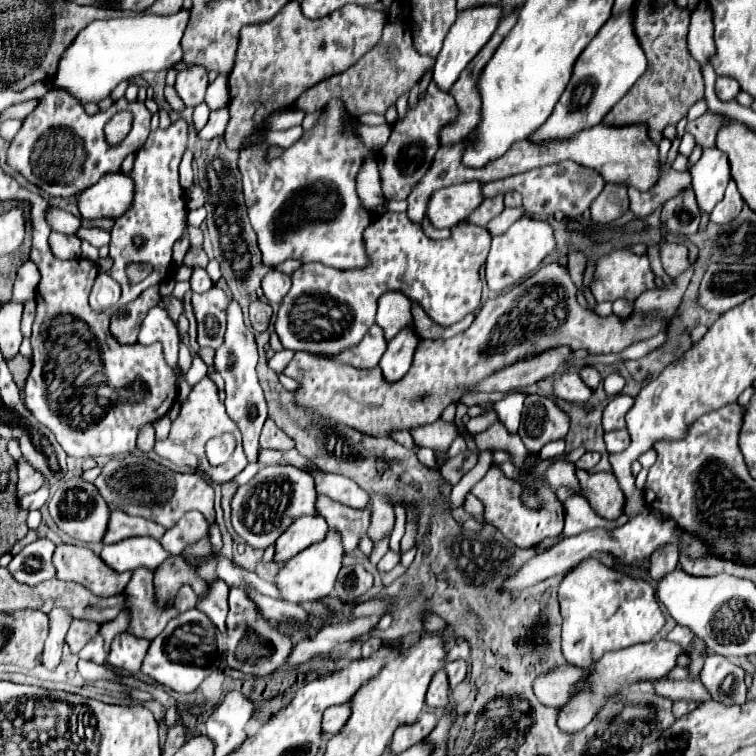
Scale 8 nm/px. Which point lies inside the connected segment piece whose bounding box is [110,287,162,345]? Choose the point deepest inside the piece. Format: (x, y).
(124, 327)

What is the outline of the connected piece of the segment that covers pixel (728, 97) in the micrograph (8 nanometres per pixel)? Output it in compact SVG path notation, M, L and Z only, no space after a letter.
M718 77L716 79L716 95L720 101L732 101L740 91L740 85L732 81L732 77Z

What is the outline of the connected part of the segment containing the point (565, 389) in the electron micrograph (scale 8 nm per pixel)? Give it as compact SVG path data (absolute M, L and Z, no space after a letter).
M566 373L554 379L552 393L556 399L564 399L572 403L586 403L592 397L592 391L582 383L578 373Z

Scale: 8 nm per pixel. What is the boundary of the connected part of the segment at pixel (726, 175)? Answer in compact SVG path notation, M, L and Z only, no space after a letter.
M716 147L704 149L700 161L692 165L692 189L702 213L712 213L716 203L724 197L730 181L730 163Z

